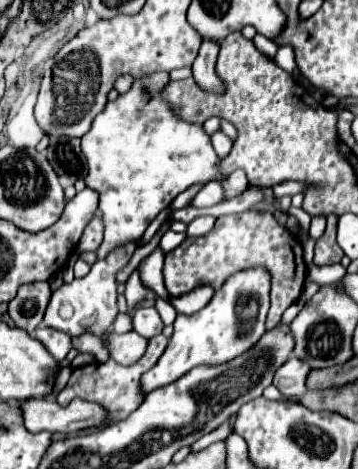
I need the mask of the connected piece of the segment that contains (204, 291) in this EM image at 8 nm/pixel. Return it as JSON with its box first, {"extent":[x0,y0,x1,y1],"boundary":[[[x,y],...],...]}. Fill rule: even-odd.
{"extent":[168,286,214,316],"boundary":[[[200,286],[200,288],[194,288],[190,294],[170,296],[168,300],[170,300],[170,304],[174,306],[174,310],[176,310],[178,314],[192,316],[192,314],[200,312],[200,310],[208,304],[208,300],[210,300],[212,294],[214,294],[212,286]]]}

